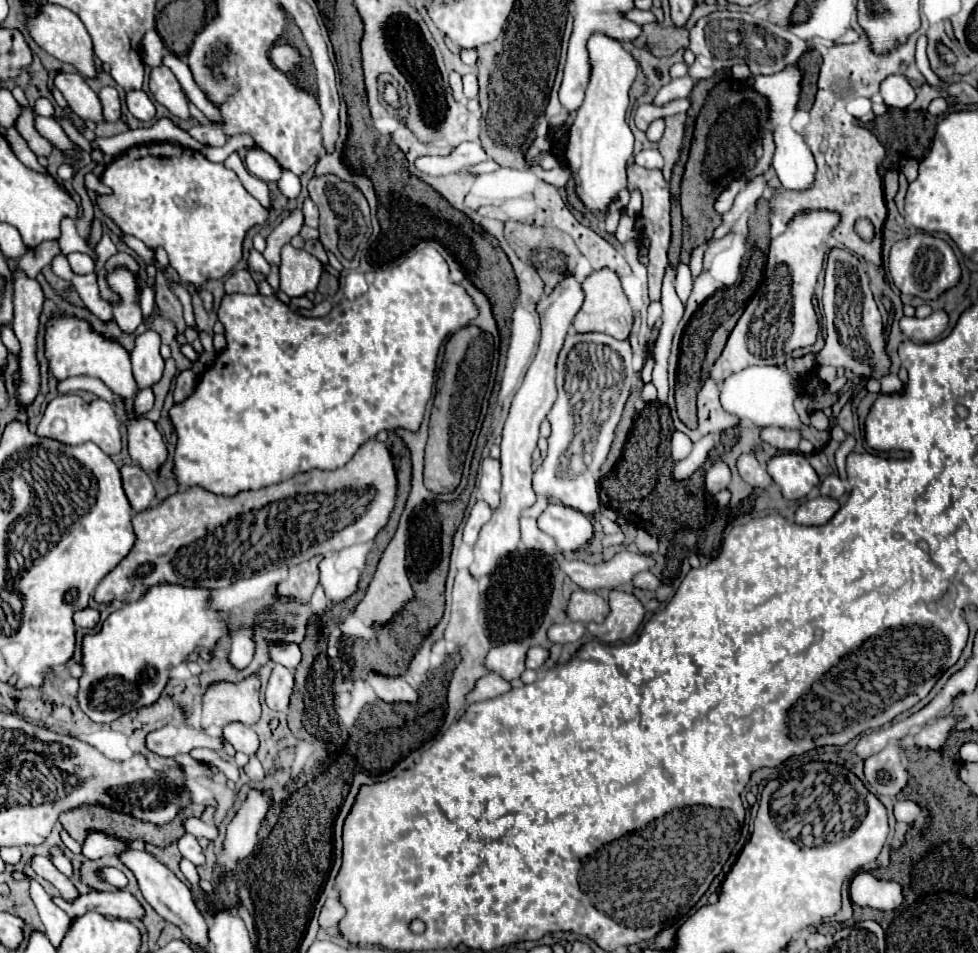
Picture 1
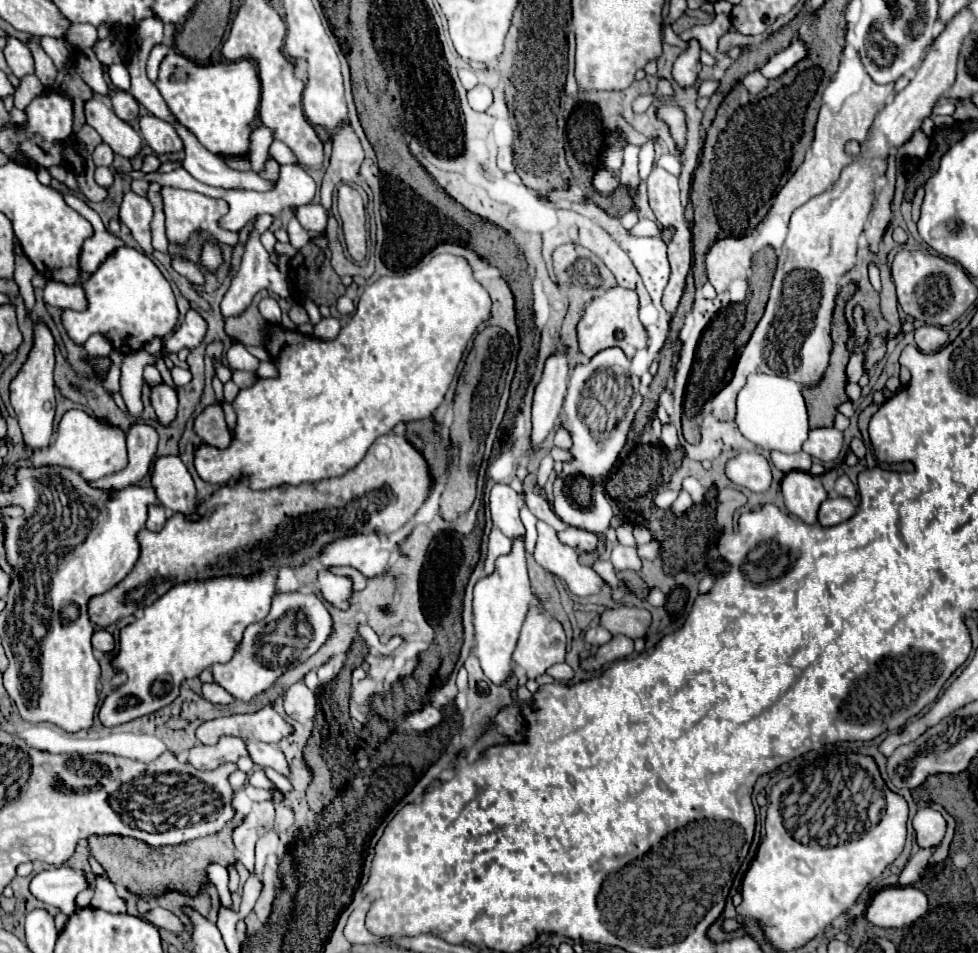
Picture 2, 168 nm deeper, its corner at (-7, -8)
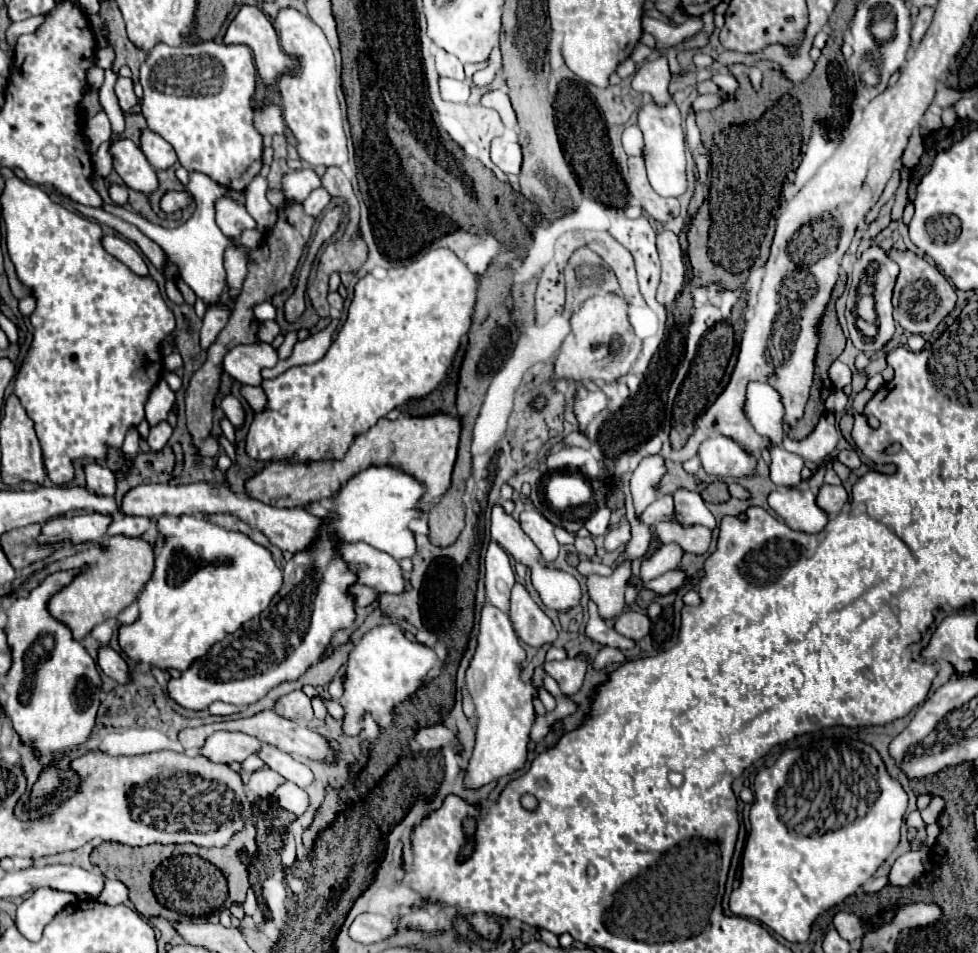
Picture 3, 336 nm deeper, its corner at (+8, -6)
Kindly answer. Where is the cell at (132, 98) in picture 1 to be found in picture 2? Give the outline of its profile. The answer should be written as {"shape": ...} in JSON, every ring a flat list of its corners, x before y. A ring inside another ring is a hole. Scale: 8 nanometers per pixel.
{"shape":[[148,114,140,118,140,132,146,144,154,150,154,154,176,154,184,150,184,142,172,124]]}

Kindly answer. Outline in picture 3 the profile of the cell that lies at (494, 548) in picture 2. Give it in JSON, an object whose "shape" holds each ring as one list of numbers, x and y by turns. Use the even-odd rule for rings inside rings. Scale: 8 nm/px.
{"shape":[[489,542,485,552,485,594,487,600,505,610,509,608,509,594,515,584,515,572,507,552,497,544]]}

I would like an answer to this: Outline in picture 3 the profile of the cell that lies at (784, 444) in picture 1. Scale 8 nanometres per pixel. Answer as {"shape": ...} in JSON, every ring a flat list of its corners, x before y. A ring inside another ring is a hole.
{"shape":[[783,448,771,450,771,464,769,464,769,476,777,486,797,488,801,484,801,468,803,458,797,454,791,454]]}

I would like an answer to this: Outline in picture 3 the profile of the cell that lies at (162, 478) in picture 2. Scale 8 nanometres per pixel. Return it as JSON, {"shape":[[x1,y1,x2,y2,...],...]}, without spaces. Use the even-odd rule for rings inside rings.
{"shape":[[161,514,157,518,157,530,163,544,155,560,153,578,139,594,139,618,129,626,119,628,117,640,127,658,137,664,161,670,177,668,183,672,197,658,205,656,215,642,225,638,225,634,233,634,233,630,269,606,273,594,281,588,281,570,267,548,255,544,241,532,213,526,197,514]]}

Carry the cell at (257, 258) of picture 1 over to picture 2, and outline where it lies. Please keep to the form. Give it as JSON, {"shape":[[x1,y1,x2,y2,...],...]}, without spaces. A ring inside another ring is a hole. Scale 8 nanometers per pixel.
{"shape":[[264,214,256,218,254,226,252,226,252,232,248,234,248,240,246,240,246,246,244,246,244,254,242,254,242,264,238,268,238,274,232,278,232,284,228,288,228,292,224,294,222,302,220,302,220,312,224,318,232,318,232,316,240,316,248,304,252,302,252,298,260,292,260,290,270,290,274,294,278,294,280,298,288,298,292,294,292,286,290,286,290,280,286,274,282,274,268,258,268,252,266,248,260,244,260,234,266,232,272,224,272,215]]}

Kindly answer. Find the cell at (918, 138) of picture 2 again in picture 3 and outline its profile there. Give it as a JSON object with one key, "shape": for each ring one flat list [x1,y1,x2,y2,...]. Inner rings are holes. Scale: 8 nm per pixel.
{"shape":[[913,134,913,136,909,138,909,144,907,144,907,148,905,148,905,152,903,152,903,158,901,158,903,166,905,166,905,168,913,168,913,166,919,162,921,154,923,154,923,140,921,140,919,134]]}

